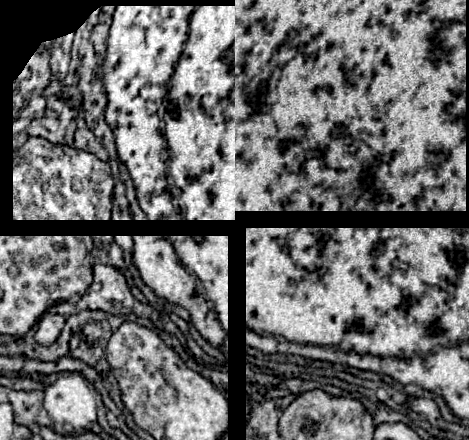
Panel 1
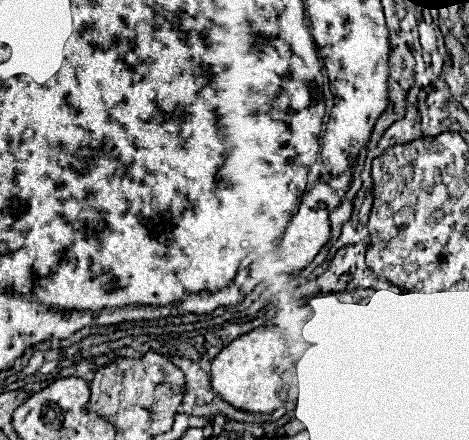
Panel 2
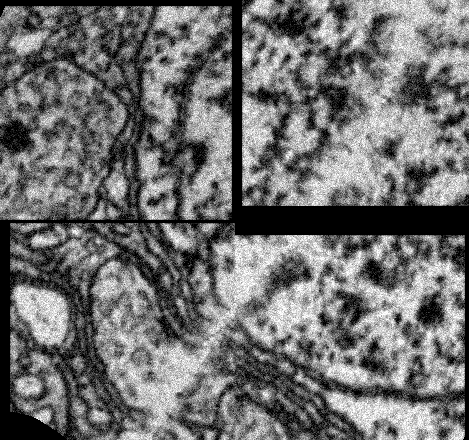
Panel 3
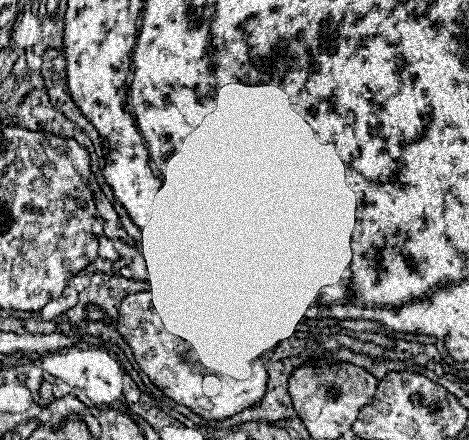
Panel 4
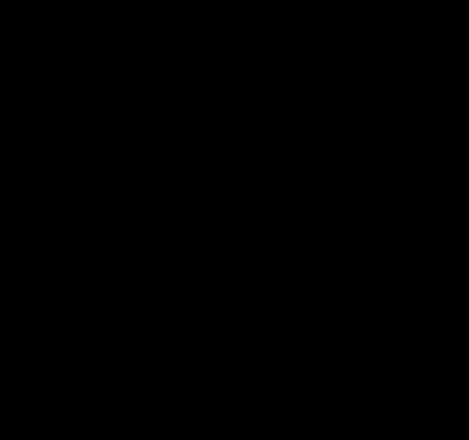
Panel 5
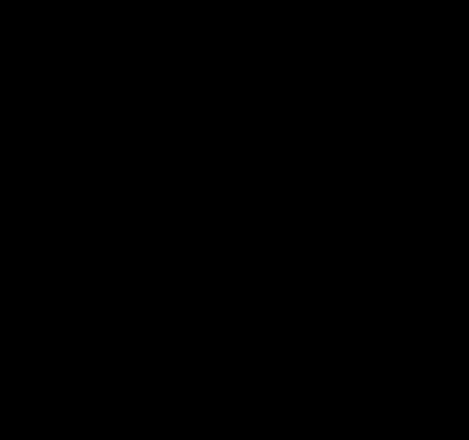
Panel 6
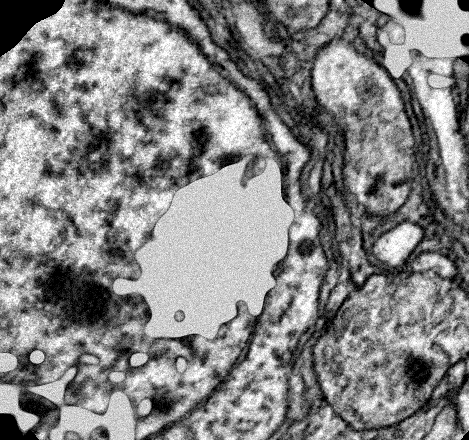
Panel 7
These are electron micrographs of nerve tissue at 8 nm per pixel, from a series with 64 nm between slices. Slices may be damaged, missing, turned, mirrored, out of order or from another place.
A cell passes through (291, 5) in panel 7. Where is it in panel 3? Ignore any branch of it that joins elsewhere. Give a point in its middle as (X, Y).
(240, 437)

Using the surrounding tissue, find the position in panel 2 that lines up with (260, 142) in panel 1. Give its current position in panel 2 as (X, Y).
(204, 118)

